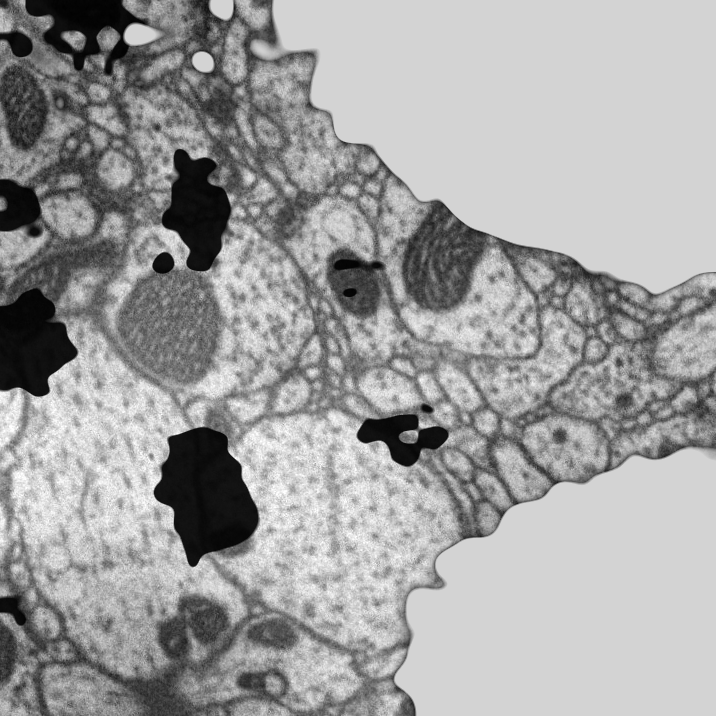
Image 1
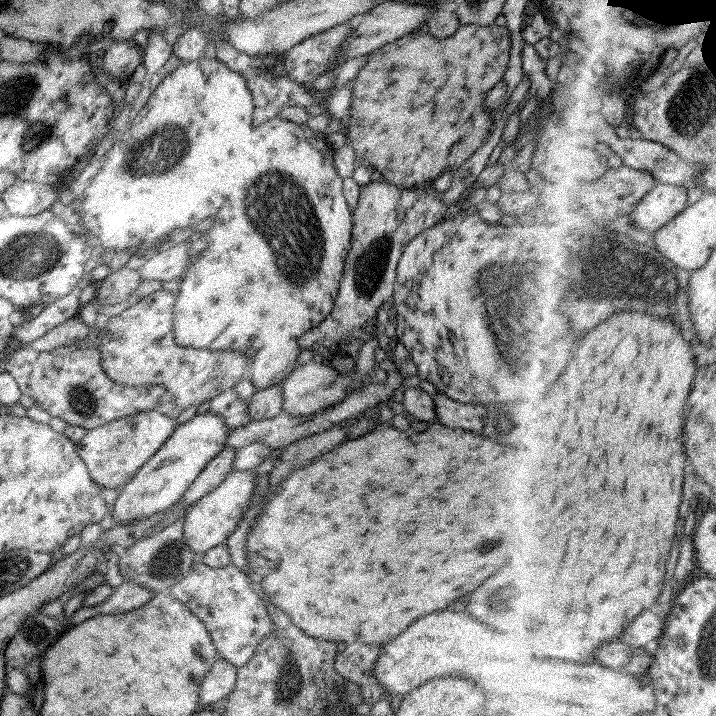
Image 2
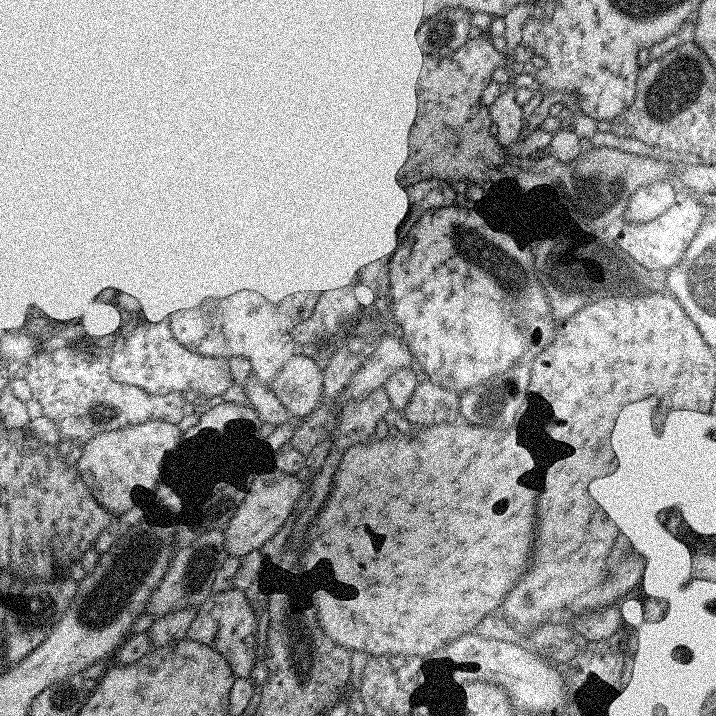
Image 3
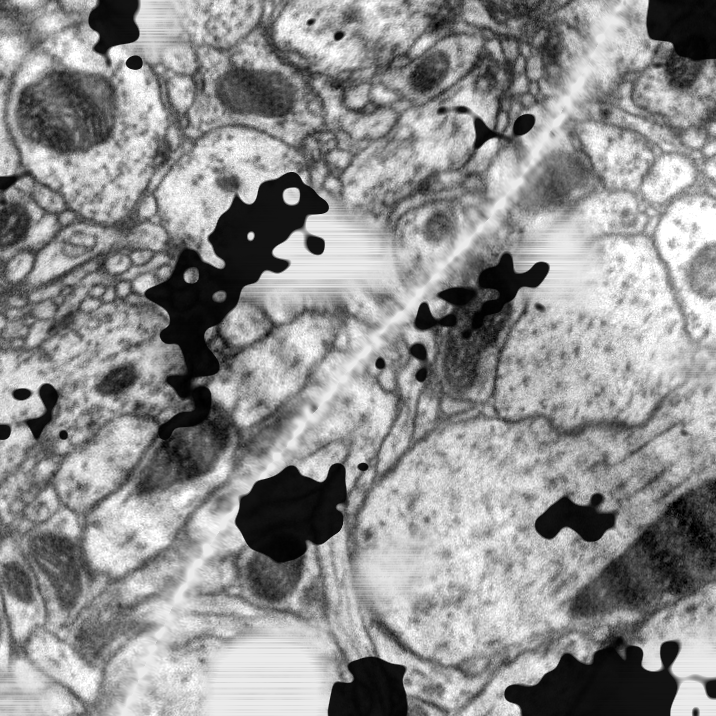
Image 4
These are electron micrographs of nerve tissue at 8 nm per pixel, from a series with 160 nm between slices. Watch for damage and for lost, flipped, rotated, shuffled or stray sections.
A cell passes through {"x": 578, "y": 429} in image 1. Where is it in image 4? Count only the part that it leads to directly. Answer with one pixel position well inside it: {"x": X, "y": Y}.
{"x": 98, "y": 468}

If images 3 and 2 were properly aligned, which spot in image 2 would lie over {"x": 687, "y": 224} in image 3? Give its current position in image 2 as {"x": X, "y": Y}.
{"x": 702, "y": 213}

